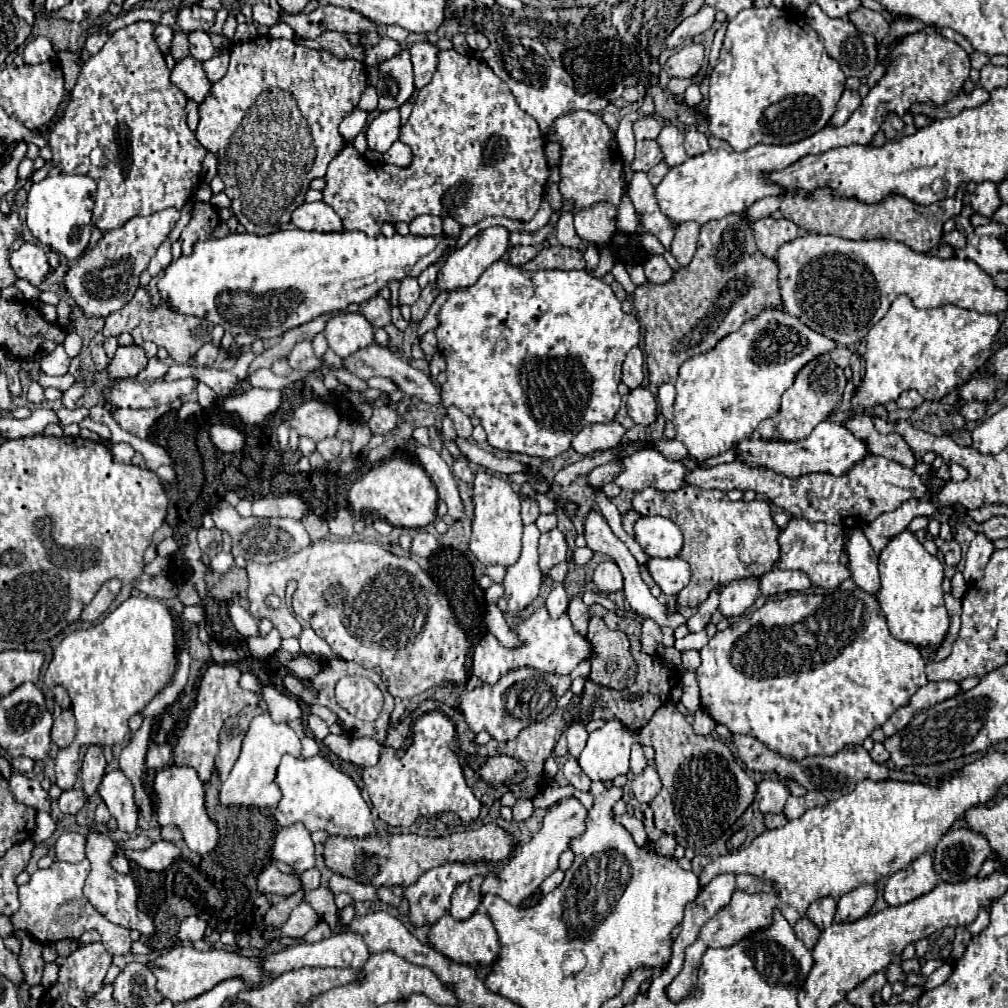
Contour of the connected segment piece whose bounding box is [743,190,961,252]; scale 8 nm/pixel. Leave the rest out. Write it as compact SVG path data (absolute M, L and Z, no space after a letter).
M815 190L809 198L801 198L797 194L765 196L755 204L751 204L743 212L743 216L749 222L755 222L759 218L771 216L775 208L779 208L787 220L795 222L799 228L813 234L833 234L849 240L885 238L885 240L903 242L915 252L931 252L941 242L943 224L961 212L961 202L957 198L945 198L931 206L919 206L903 196L893 194L893 196L887 196L879 206L877 204L869 206L855 198L837 198L831 194L831 190Z

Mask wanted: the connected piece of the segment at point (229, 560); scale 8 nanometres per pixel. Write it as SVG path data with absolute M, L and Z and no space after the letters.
M221 552L209 560L209 568L213 572L217 572L217 574L225 574L231 566L233 566L233 556L231 556L231 553Z

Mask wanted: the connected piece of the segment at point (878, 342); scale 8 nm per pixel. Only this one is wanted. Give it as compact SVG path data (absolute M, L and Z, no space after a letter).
M907 296L893 300L889 312L869 330L865 352L865 376L853 390L851 408L871 408L897 400L905 390L917 390L925 400L941 400L965 384L989 358L999 320L955 304L919 310Z

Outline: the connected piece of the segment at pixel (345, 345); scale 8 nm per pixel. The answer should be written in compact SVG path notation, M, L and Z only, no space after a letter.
M339 312L327 322L325 336L335 354L347 358L373 342L373 326L361 312Z

